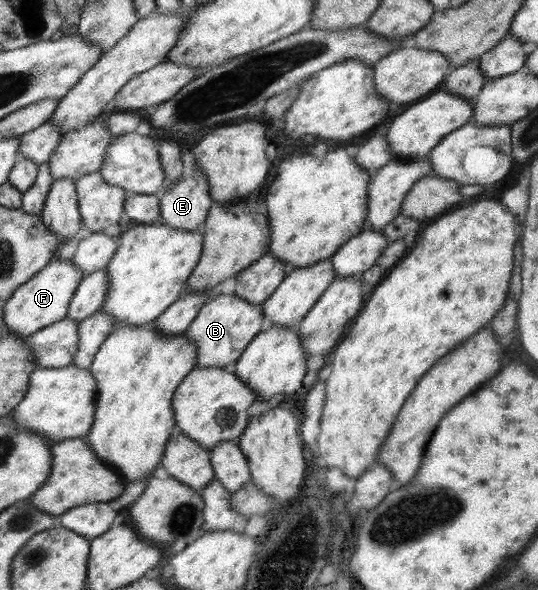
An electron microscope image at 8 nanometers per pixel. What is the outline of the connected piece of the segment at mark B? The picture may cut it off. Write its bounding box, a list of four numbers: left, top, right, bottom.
[187,293,267,367]

